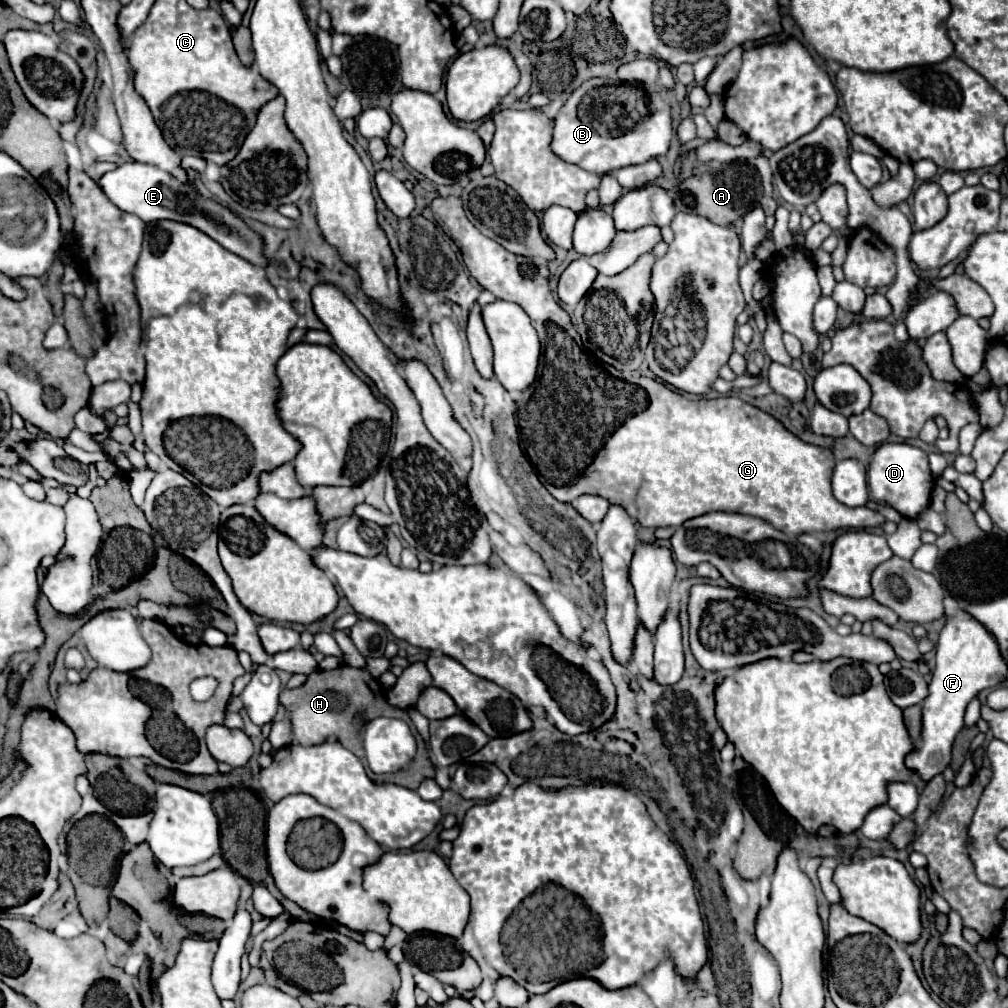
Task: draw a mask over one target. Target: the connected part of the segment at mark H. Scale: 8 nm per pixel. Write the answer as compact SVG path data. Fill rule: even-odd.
M340 665L332 671L314 671L308 675L308 681L298 689L282 689L280 703L286 707L290 723L292 723L292 737L296 743L310 747L320 745L328 737L336 737L346 749L358 755L366 763L366 755L362 749L362 733L356 727L356 717L362 715L362 723L374 717L396 717L404 723L412 725L408 713L402 713L386 703L384 687L378 679L374 679L366 669L354 669L350 665Z

